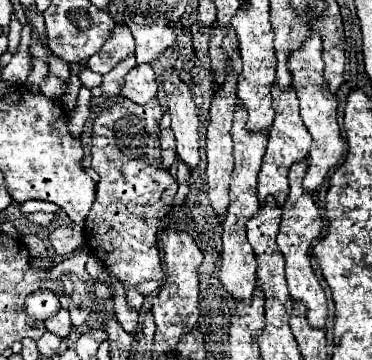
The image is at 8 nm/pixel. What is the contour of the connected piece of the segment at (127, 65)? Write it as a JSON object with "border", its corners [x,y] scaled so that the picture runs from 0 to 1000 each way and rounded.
{"border":[[[344,153],[339,164],[328,164],[296,203],[285,203],[280,214],[274,214],[274,269],[290,281],[290,275],[306,275],[317,258],[323,258],[323,247],[328,247],[328,236],[333,236],[333,214],[339,214],[339,203],[355,192],[366,181],[366,164],[360,164],[360,153]]]}

